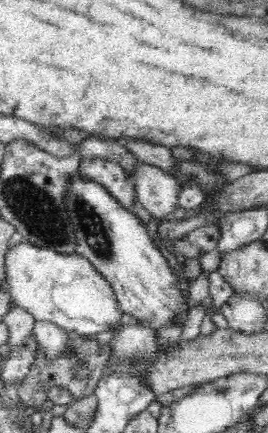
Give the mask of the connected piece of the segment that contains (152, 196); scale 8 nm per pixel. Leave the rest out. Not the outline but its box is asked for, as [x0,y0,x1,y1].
[128,161,180,219]

